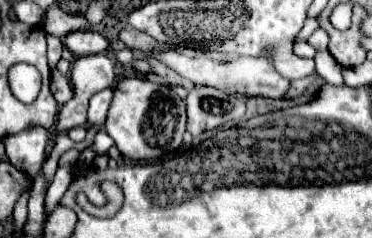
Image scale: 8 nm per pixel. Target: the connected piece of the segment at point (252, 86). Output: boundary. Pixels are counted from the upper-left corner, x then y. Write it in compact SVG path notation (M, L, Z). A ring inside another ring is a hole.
M150 49L150 53L162 61L166 67L174 69L176 73L180 73L182 77L186 77L188 81L192 81L194 85L208 85L208 87L216 87L216 89L224 89L232 95L240 95L240 97L274 97L274 99L282 99L290 81L284 79L282 75L278 75L274 71L274 67L266 61L266 59L256 59L256 57L236 57L236 59L228 59L228 61L216 61L210 57L186 57L184 53L178 53L176 49Z

